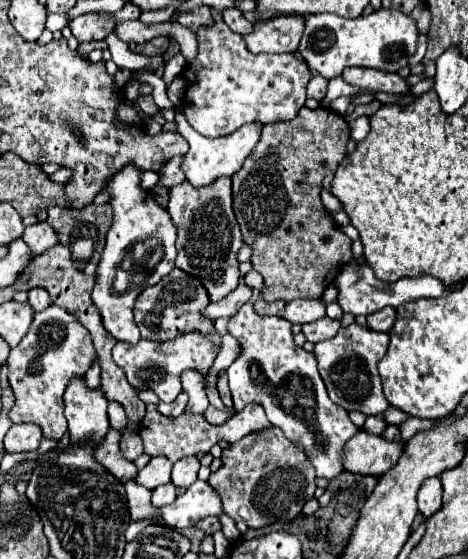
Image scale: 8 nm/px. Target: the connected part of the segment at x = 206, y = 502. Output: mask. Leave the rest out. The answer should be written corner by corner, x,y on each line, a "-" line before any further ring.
196,480
182,496
174,500
174,504
162,506
160,514
166,522
178,530
196,526
206,516
216,516
222,512
220,498
216,492
210,490
208,482

